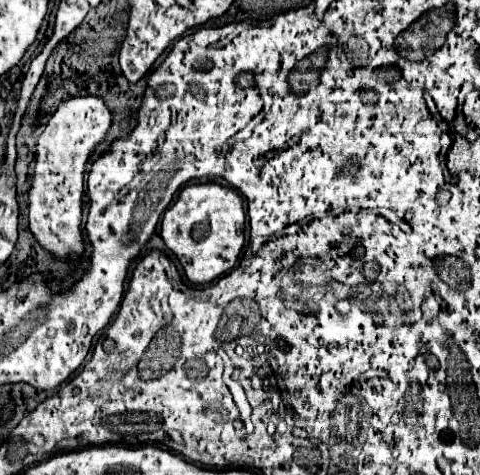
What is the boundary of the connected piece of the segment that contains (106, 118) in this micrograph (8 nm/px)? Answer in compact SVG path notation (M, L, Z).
M77 96L59 104L37 142L37 166L29 188L29 228L39 244L63 258L83 254L81 198L85 162L111 126L111 112L97 96Z

